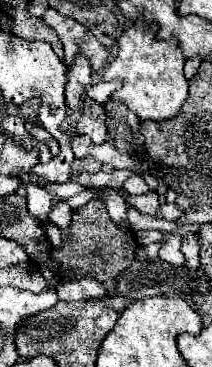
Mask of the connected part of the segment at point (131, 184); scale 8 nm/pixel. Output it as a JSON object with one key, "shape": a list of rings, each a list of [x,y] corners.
{"shape":[[[132,174],[126,182],[124,182],[124,186],[122,186],[128,194],[148,194],[150,192],[150,188],[146,186],[146,182],[144,182],[144,178],[140,176],[140,174]]]}

